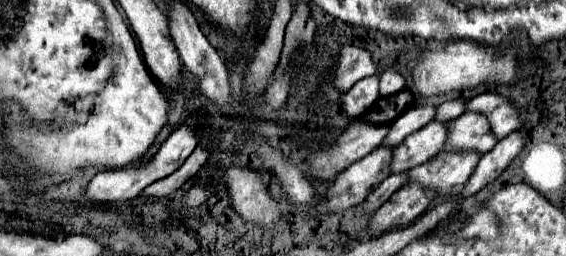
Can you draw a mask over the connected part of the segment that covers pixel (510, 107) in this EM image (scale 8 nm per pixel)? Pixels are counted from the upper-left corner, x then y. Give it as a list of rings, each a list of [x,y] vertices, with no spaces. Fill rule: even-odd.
[[[487,91],[487,93],[473,97],[467,105],[467,111],[485,113],[485,117],[489,119],[489,123],[493,127],[493,133],[497,133],[497,139],[507,137],[509,133],[523,127],[523,123],[525,123],[519,109],[507,97],[503,97],[499,93]]]

